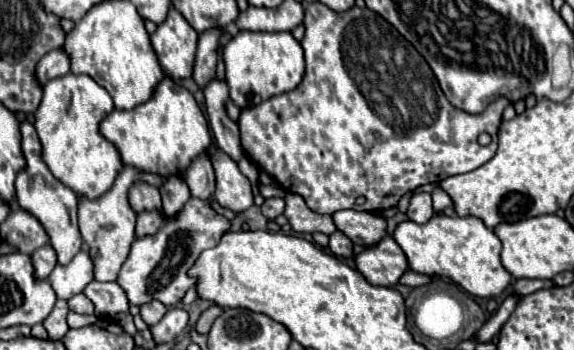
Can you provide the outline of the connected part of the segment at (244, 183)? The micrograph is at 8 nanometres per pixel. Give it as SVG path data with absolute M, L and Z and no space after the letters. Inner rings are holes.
M215 148L211 154L215 168L215 198L223 208L243 212L253 206L253 186L247 176L241 174L237 162L233 162L223 150Z

